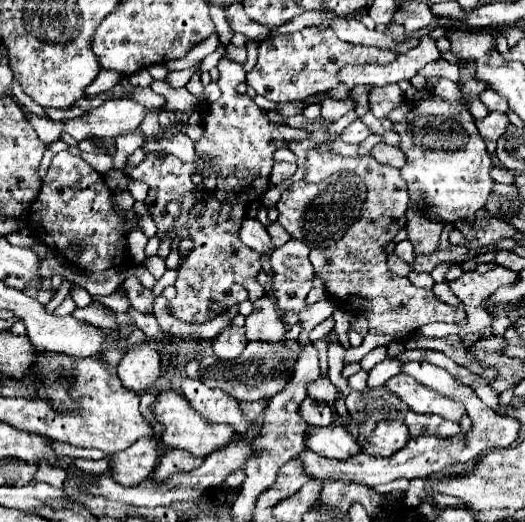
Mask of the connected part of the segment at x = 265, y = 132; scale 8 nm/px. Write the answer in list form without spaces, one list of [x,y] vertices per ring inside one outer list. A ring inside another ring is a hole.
[[[223,55],[218,62],[217,69],[219,73],[222,73],[222,84],[219,84],[219,87],[222,87],[222,94],[220,100],[206,106],[204,134],[194,144],[196,154],[208,154],[214,160],[212,162],[198,160],[196,164],[192,164],[192,162],[182,162],[172,154],[166,154],[164,160],[158,160],[156,154],[146,154],[146,160],[140,166],[128,168],[128,176],[132,180],[142,180],[150,186],[146,206],[148,206],[148,212],[152,214],[152,220],[158,226],[158,238],[162,240],[164,236],[172,236],[172,238],[178,236],[178,238],[190,238],[196,244],[196,248],[190,252],[190,256],[178,268],[178,278],[174,284],[176,298],[168,302],[170,314],[182,322],[208,322],[208,320],[212,320],[214,316],[208,310],[210,302],[224,302],[224,306],[232,306],[232,304],[240,304],[240,302],[248,300],[244,280],[258,276],[260,254],[256,254],[256,250],[252,250],[240,242],[238,230],[240,230],[240,222],[242,222],[242,216],[246,214],[248,204],[262,196],[262,192],[264,192],[262,186],[268,186],[268,180],[264,176],[260,176],[258,172],[270,172],[272,170],[272,166],[274,166],[272,156],[280,146],[284,146],[284,140],[308,136],[304,130],[294,130],[288,126],[272,124],[268,120],[266,112],[260,110],[250,96],[246,96],[246,94],[240,96],[236,92],[236,84],[244,82],[244,76],[246,76],[242,64],[232,62],[231,58]],[[194,170],[200,170],[204,174],[202,200],[200,200],[200,188],[194,186],[192,178],[190,178]]]

